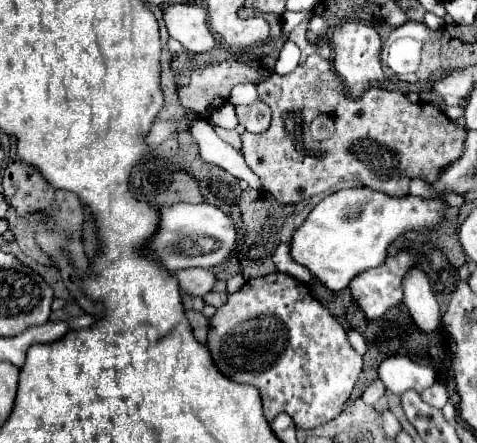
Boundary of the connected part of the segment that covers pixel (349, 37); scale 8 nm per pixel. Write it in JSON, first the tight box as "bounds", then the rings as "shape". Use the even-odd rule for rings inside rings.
{"bounds":[332,22,388,98],"shape":[[[346,22],[338,28],[334,28],[332,48],[334,48],[332,66],[334,66],[336,74],[342,78],[342,82],[346,84],[346,92],[350,94],[350,98],[358,98],[370,86],[376,86],[376,84],[382,84],[388,80],[380,66],[380,36],[372,26],[368,26],[364,22]]]}

